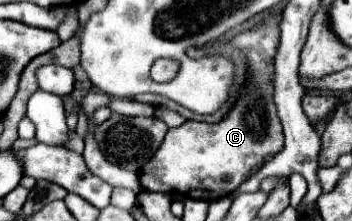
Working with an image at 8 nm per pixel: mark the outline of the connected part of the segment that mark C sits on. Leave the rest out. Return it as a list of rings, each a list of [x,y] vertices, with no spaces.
[[[276,19],[260,25],[256,31],[246,31],[232,39],[232,43],[250,59],[252,83],[248,83],[234,109],[220,123],[206,125],[186,121],[184,125],[170,129],[160,149],[140,171],[142,189],[174,189],[172,193],[212,203],[212,199],[220,199],[238,189],[252,171],[258,171],[264,165],[268,155],[280,153],[280,147],[284,147],[284,135],[272,101],[272,59],[276,55],[278,41],[280,27]]]

